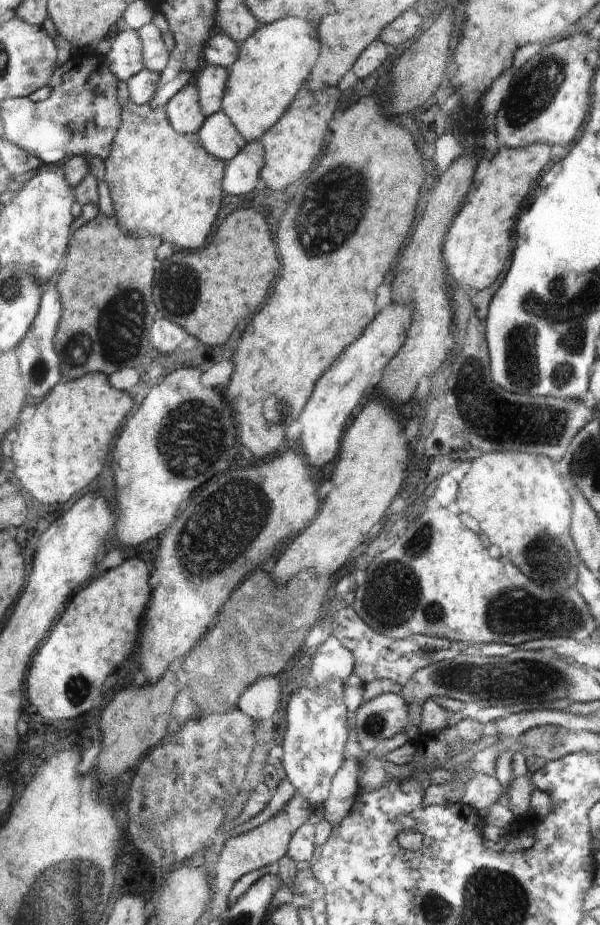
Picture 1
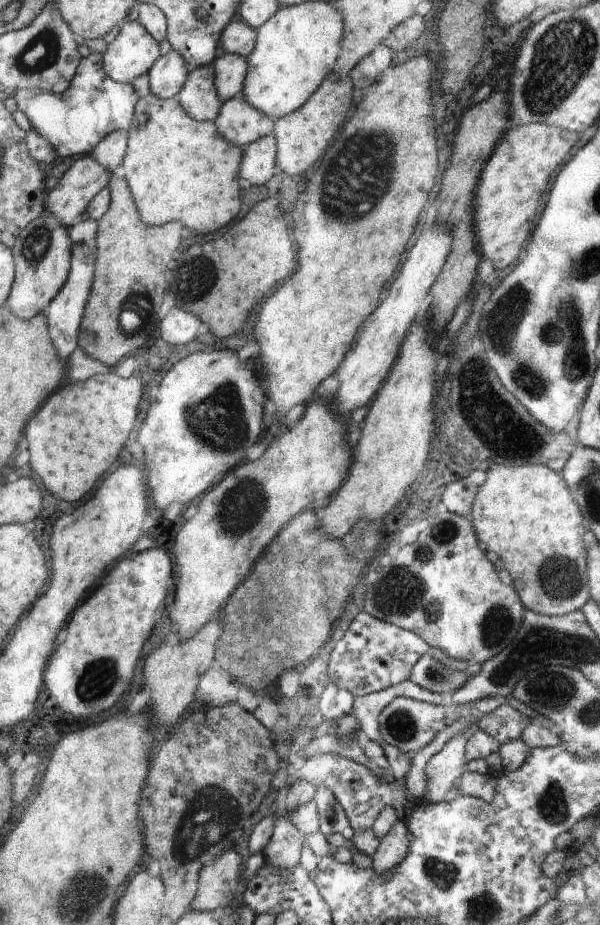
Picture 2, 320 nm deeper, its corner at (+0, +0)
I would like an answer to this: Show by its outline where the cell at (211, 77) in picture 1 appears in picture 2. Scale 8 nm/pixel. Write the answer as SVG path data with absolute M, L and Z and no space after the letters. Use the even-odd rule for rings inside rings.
M224 52L213 66L219 97L225 101L241 96L246 84L247 59L243 55Z

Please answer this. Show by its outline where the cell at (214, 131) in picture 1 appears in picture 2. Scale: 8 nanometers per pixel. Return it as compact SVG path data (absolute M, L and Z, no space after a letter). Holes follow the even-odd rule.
M236 96L223 101L215 123L228 142L246 147L261 136L272 135L275 121L252 108L242 96Z

